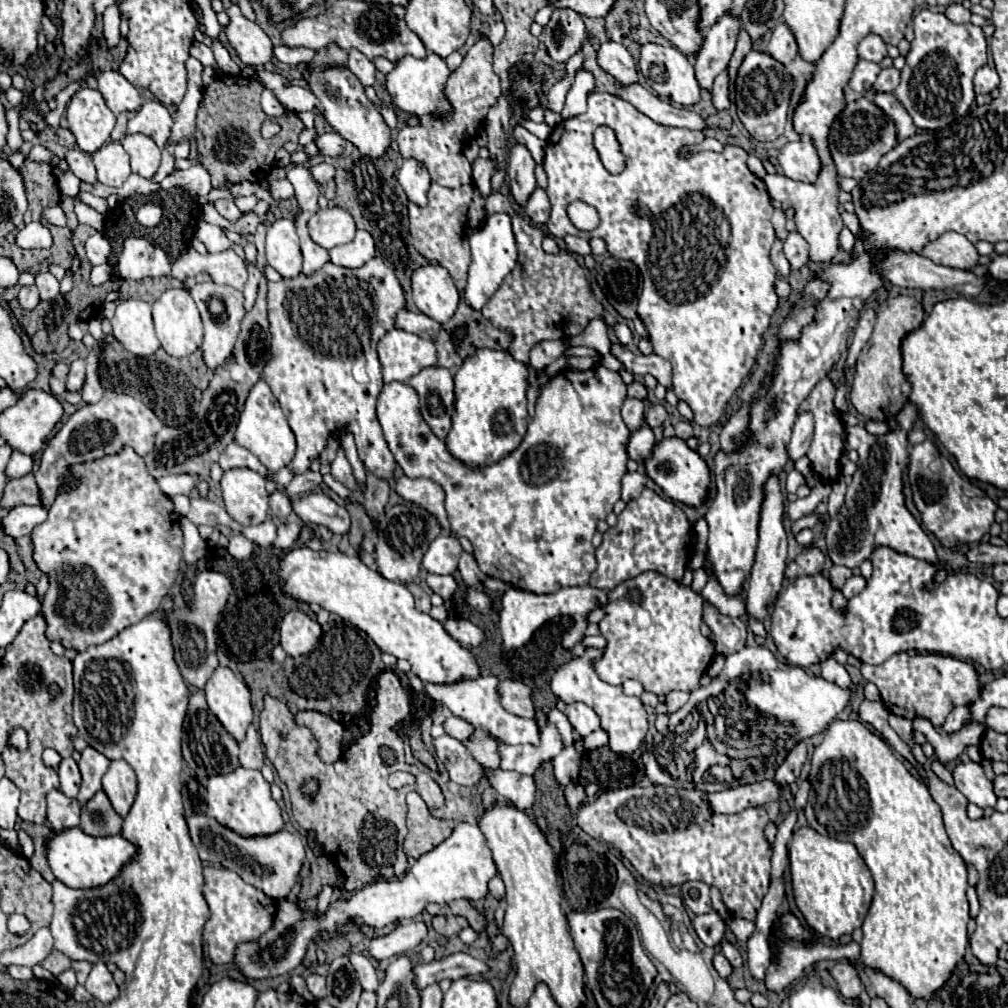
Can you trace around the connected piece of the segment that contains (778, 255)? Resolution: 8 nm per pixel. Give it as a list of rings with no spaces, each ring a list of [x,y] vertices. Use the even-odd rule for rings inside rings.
[[[775,238],[775,242],[773,242],[773,248],[771,248],[771,260],[773,260],[773,264],[775,264],[775,268],[777,268],[777,272],[779,272],[781,276],[789,276],[791,266],[789,266],[785,254],[783,254],[783,242],[781,242],[779,238]]]

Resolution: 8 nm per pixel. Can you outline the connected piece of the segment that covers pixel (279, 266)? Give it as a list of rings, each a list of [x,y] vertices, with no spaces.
[[[275,220],[267,230],[267,262],[283,278],[295,278],[301,274],[301,250],[299,236],[293,220]]]

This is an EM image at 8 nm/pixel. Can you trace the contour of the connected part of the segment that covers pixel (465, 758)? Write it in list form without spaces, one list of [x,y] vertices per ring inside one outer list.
[[[441,736],[435,738],[437,758],[445,764],[453,782],[461,786],[475,786],[479,780],[487,778],[485,768],[471,756],[471,752],[455,738]]]

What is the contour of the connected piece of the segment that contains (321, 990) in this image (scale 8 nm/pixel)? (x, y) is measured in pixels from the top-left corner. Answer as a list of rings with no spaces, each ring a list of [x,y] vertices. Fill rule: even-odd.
[[[309,974],[305,980],[307,980],[309,992],[311,992],[317,1000],[325,998],[325,976],[321,976],[321,974]]]

